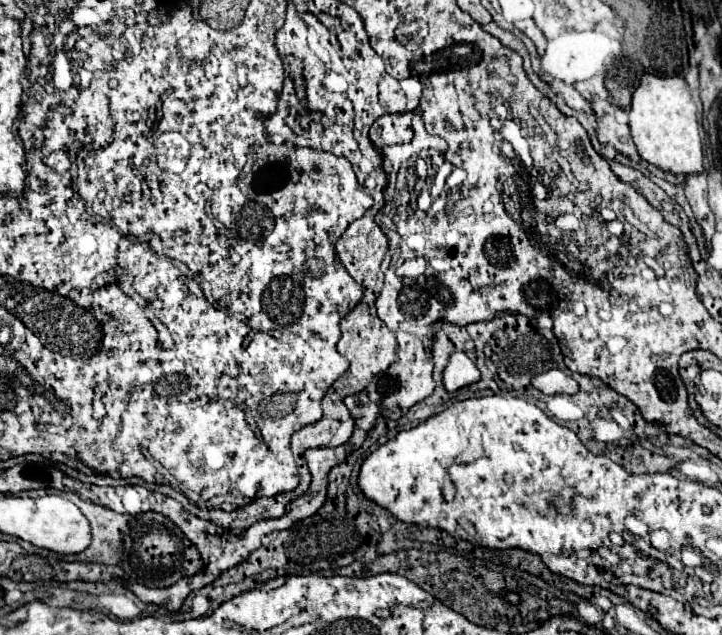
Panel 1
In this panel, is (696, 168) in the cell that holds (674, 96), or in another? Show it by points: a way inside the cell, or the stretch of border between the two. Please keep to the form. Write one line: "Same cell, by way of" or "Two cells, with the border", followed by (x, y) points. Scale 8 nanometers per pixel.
Same cell, by way of (694, 152)

